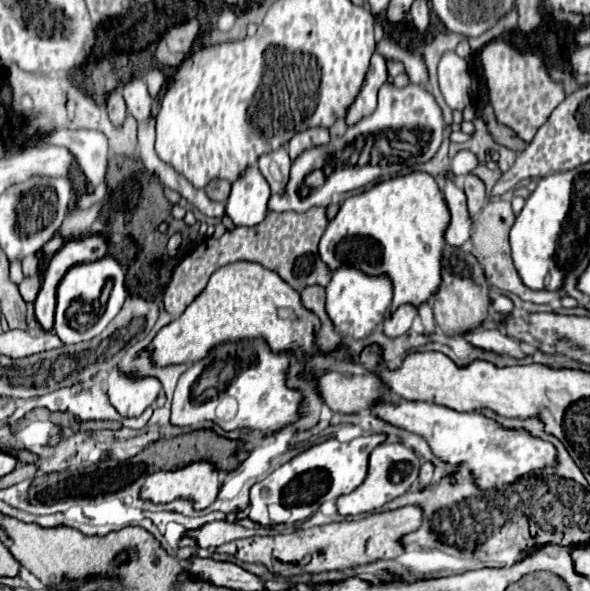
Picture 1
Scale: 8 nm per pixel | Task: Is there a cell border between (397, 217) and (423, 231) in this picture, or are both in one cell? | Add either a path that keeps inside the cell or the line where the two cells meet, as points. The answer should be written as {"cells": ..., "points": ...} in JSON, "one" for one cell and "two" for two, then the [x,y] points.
{"cells":"one","points":[[420,214]]}

